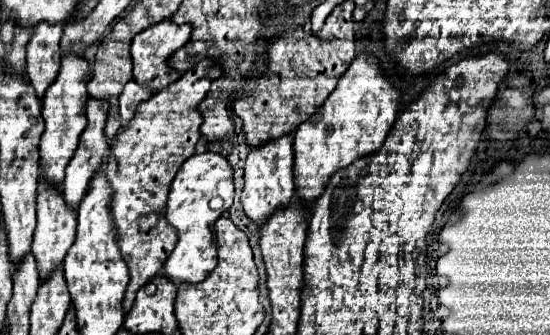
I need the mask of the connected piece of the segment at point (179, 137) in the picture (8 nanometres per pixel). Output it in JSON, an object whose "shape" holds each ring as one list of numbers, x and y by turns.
{"shape":[[199,61,193,69,185,71,177,81,157,91,149,101,141,101,137,113,127,129,121,129,105,167,105,177,113,189,111,217,117,229,117,243,123,261,129,267,129,285,123,299,123,311,129,313,135,293,153,279,177,243,177,233,165,221,165,203,171,181,179,167,195,153,195,143,203,123,197,105,209,93,209,85,221,75,215,61]]}

